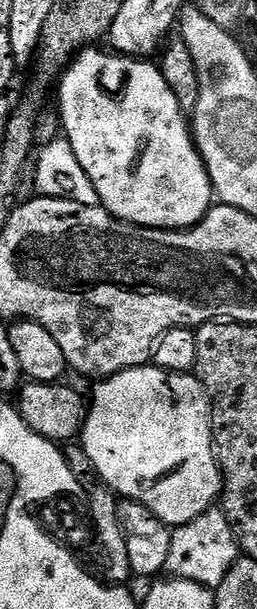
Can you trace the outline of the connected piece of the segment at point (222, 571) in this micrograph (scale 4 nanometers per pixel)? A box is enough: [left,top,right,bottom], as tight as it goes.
[164,506,240,590]

